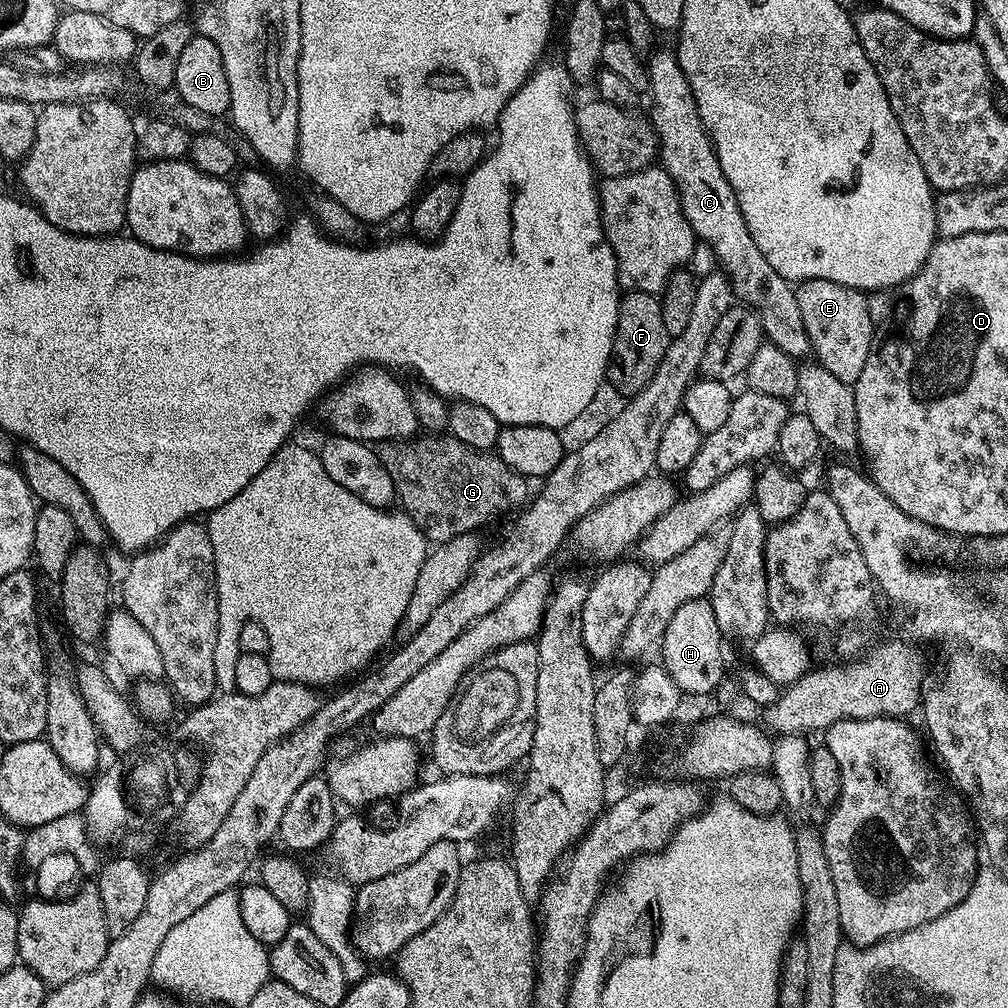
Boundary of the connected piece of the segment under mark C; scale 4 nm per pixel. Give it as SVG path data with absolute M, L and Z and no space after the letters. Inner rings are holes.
M671 47L659 48L646 60L648 92L652 96L650 119L660 139L659 163L668 171L678 190L680 205L697 241L704 241L713 248L717 265L731 280L735 299L759 314L767 343L778 346L790 357L804 358L800 356L812 352L812 343L802 323L802 310L798 310L796 288L782 278L782 274L766 262L766 254L754 246L736 192L730 182L726 182L726 174L722 174L718 154L698 114L690 82L686 82L686 74L682 74L680 59Z

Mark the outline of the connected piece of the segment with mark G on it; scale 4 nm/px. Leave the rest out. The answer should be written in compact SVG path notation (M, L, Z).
M424 434L416 442L413 448L408 442L381 443L378 455L382 466L386 466L390 474L392 485L396 487L396 500L399 507L411 516L429 541L443 542L453 540L455 536L461 536L467 532L475 533L480 530L476 528L482 527L487 520L492 520L495 516L510 511L511 508L519 509L529 499L529 481L510 466L506 466L506 462L502 462L492 452L474 450L458 442L451 434Z

